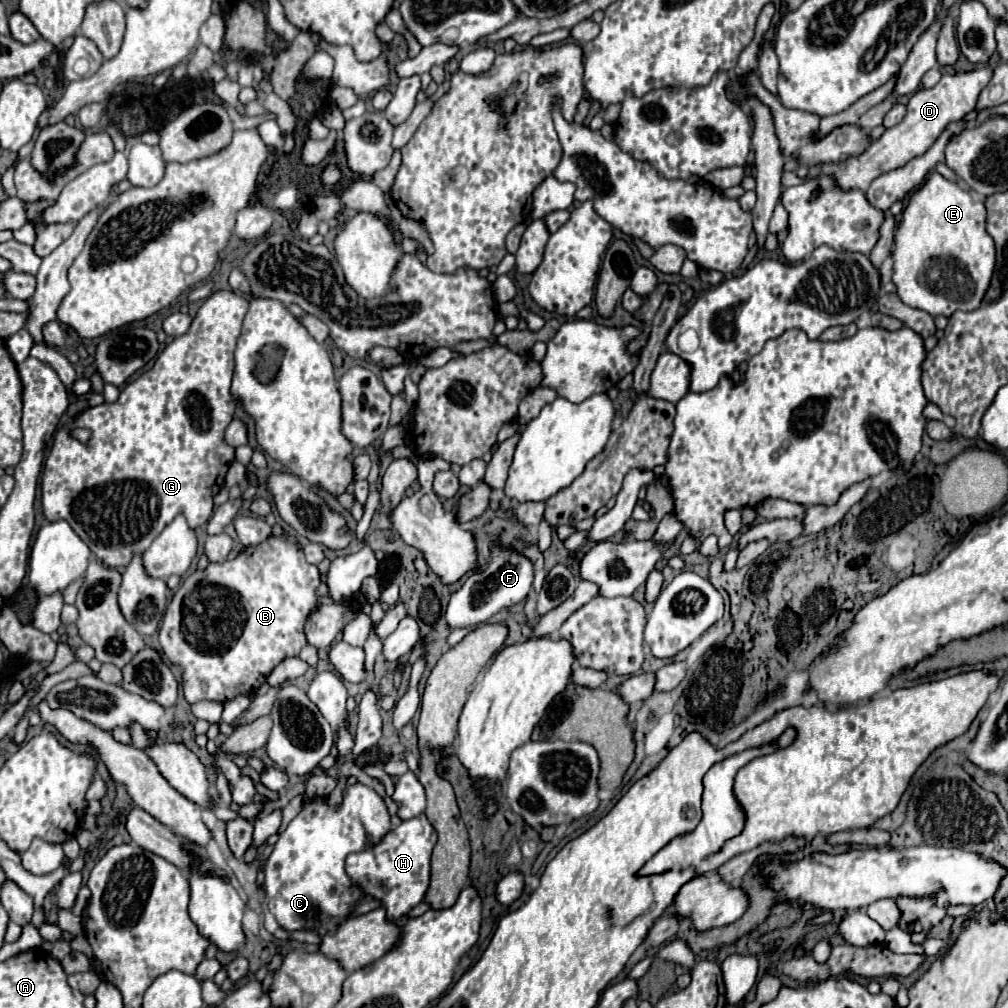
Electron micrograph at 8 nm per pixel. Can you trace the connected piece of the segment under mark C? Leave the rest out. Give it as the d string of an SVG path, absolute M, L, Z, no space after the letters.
M363 784L349 786L343 804L339 808L329 808L323 798L313 798L303 804L303 810L291 820L287 830L279 834L277 844L265 864L265 894L269 898L267 908L275 916L277 924L289 932L293 930L311 930L319 936L325 932L335 932L335 928L349 916L353 904L363 898L363 892L351 884L349 876L345 874L345 858L351 852L361 852L367 844L367 834L373 836L373 842L381 840L385 832L389 832L389 812L381 796Z

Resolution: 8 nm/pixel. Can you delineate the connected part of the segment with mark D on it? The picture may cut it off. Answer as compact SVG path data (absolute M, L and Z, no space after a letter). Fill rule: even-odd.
M993 62L977 64L969 72L955 72L955 74L943 74L941 80L933 88L919 88L907 102L907 114L901 120L901 124L889 128L883 132L883 136L867 146L865 152L859 156L847 156L841 164L835 166L833 178L841 190L861 190L869 188L869 184L879 178L881 174L887 174L891 170L897 170L905 166L909 160L923 156L937 136L947 128L949 122L961 120L969 110L977 106L981 90L989 84L993 76Z

